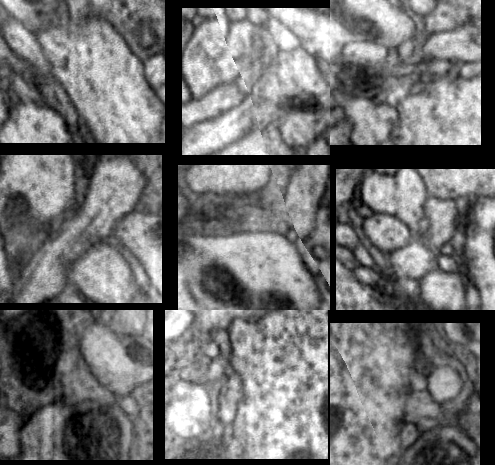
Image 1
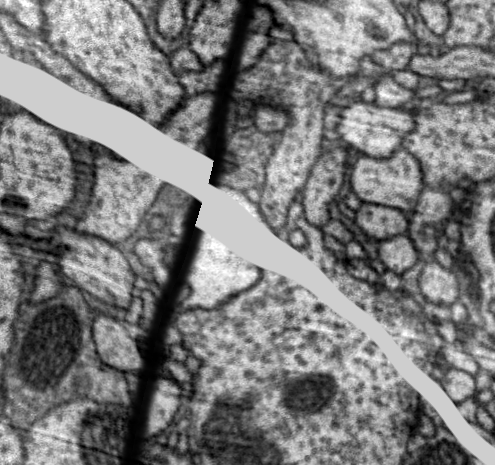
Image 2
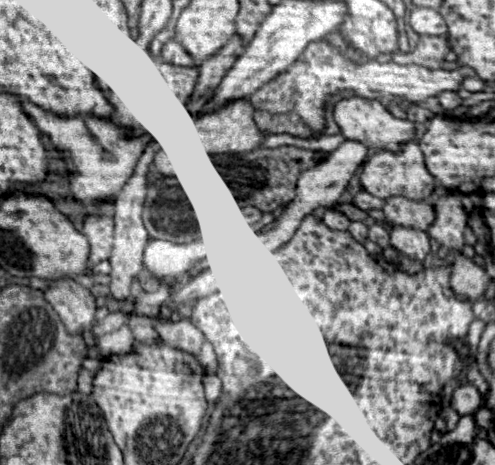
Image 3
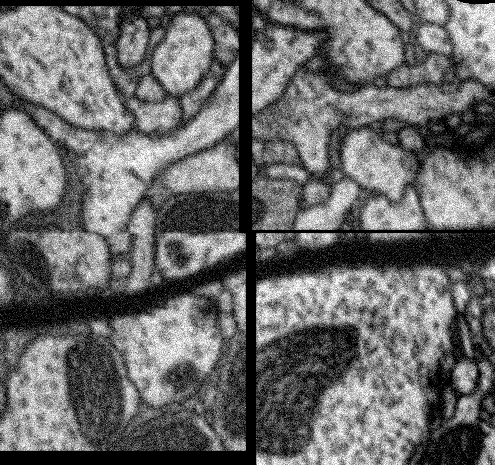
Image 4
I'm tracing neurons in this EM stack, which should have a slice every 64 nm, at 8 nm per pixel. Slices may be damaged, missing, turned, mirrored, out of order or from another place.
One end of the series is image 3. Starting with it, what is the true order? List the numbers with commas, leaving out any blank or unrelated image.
3, 4, 2, 1

